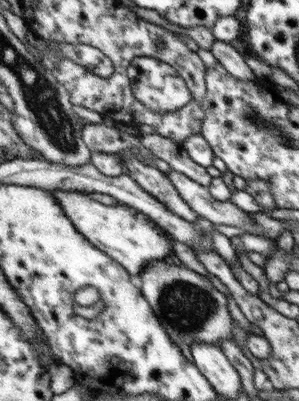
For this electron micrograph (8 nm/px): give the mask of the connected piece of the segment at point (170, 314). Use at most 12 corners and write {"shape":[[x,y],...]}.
{"shape":[[154,260],[141,292],[176,344],[232,340],[227,293]]}

